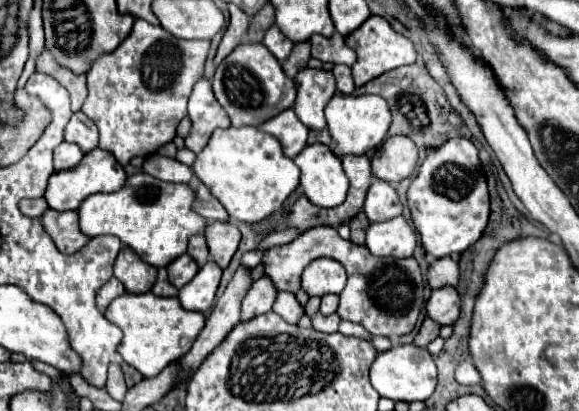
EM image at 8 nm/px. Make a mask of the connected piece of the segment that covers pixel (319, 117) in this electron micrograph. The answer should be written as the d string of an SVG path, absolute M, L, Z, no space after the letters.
M302 69L294 77L298 97L294 103L294 111L298 119L314 131L322 131L326 127L324 107L336 93L336 79L330 71L324 69Z

